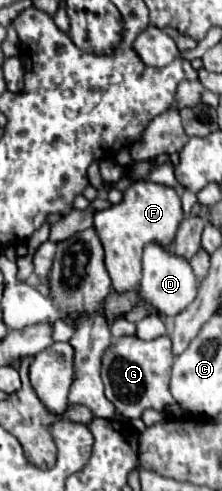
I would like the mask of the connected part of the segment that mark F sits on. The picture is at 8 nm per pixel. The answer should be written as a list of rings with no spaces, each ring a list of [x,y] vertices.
[[[134,181],[124,191],[122,203],[112,205],[94,215],[94,229],[104,245],[106,269],[116,291],[130,291],[138,287],[144,245],[152,241],[172,243],[172,239],[176,237],[176,227],[180,225],[182,217],[184,217],[182,205],[176,191],[168,185],[152,181]]]

